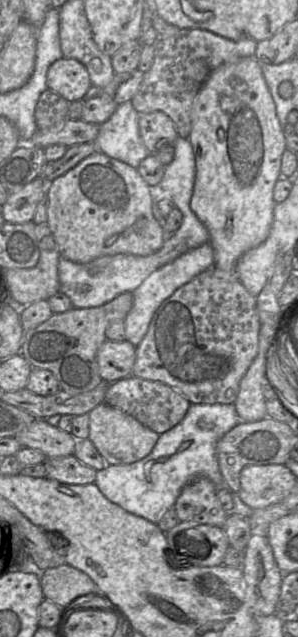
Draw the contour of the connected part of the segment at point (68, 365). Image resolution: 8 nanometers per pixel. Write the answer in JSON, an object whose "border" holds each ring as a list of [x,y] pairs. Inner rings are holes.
{"border":[[[124,292],[98,307],[73,307],[63,313],[53,313],[36,328],[25,331],[20,354],[33,368],[52,372],[61,390],[75,395],[90,391],[103,381],[98,370],[97,352],[107,340],[105,331],[113,321],[124,320],[132,305],[132,292]]]}

